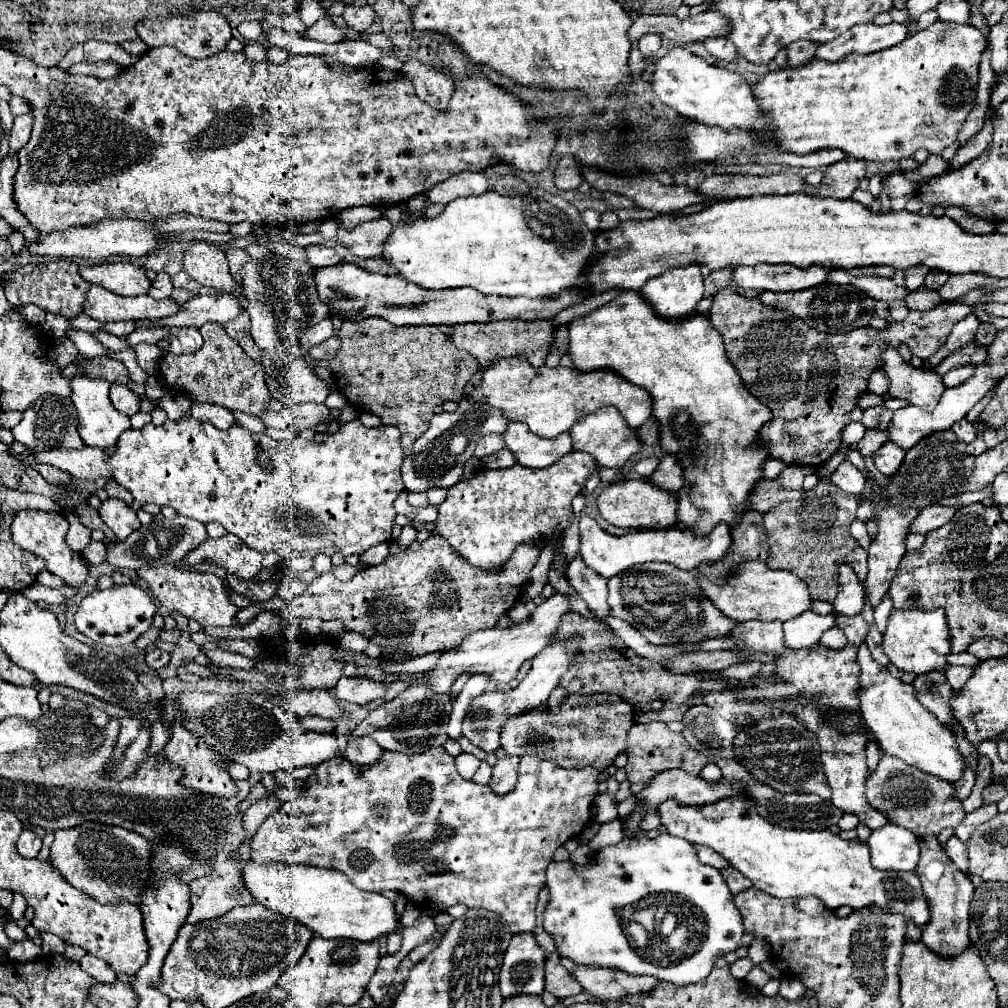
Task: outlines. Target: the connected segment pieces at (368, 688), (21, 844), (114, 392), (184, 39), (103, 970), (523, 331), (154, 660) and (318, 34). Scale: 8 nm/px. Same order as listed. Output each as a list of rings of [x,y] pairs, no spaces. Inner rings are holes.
[[[341,677],[335,687],[335,697],[341,701],[365,705],[375,699],[381,699],[385,691],[387,691],[387,685],[379,681],[359,679],[359,677]]]
[[[23,829],[21,837],[19,837],[19,841],[17,841],[17,851],[19,851],[23,857],[33,859],[33,857],[37,857],[37,853],[41,851],[41,845],[43,845],[43,841],[41,841],[39,835],[35,835],[35,833],[29,831],[29,829]]]
[[[111,385],[109,397],[113,407],[121,413],[127,413],[127,417],[139,413],[139,397],[131,389],[123,389],[121,385]]]
[[[199,9],[197,13],[191,13],[187,17],[153,17],[153,19],[143,21],[143,25],[139,25],[137,33],[147,47],[169,45],[193,59],[205,59],[205,57],[225,51],[225,45],[231,35],[227,19],[221,13],[211,11],[211,9]]]
[[[85,955],[83,961],[81,961],[81,965],[83,965],[85,971],[89,971],[91,975],[95,975],[95,979],[101,981],[101,983],[115,983],[117,981],[117,973],[103,959],[97,959],[93,955]]]
[[[505,319],[505,321],[493,321],[493,323],[467,323],[467,325],[455,325],[449,339],[457,349],[465,349],[471,355],[475,355],[481,365],[487,365],[487,361],[503,359],[503,357],[525,357],[533,367],[545,365],[547,353],[543,353],[543,341],[547,341],[547,321],[519,321],[519,319]]]
[[[149,649],[149,651],[147,651],[147,655],[145,655],[145,665],[147,665],[149,669],[153,669],[153,671],[157,671],[157,669],[165,667],[167,663],[169,663],[169,653],[165,653],[165,651]]]
[[[321,19],[317,25],[309,27],[305,31],[305,35],[309,39],[315,39],[315,41],[325,41],[325,43],[341,43],[345,41],[345,35],[341,29],[337,29],[329,19]]]

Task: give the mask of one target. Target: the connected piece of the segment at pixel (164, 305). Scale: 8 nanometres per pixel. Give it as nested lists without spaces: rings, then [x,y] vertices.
[[[93,287],[87,293],[87,299],[83,303],[83,313],[91,319],[97,319],[101,323],[111,321],[139,321],[139,319],[163,319],[171,313],[179,311],[179,303],[173,299],[155,301],[145,295],[137,297],[119,297],[103,287]]]

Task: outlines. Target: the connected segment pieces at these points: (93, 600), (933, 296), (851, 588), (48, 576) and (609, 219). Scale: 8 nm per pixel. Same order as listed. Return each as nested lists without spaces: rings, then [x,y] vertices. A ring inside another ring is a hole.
[[[119,585],[105,591],[91,591],[79,605],[75,613],[75,627],[79,633],[89,637],[95,643],[103,643],[109,647],[123,647],[139,639],[151,623],[157,607],[147,591],[137,585]]]
[[[921,287],[921,289],[917,289],[917,291],[913,291],[913,293],[907,295],[905,305],[907,305],[909,309],[929,311],[929,309],[933,309],[933,307],[945,303],[945,301],[947,301],[947,299],[943,299],[937,291],[929,291],[927,287]]]
[[[841,565],[839,569],[839,593],[833,601],[835,613],[845,617],[855,617],[863,611],[865,597],[863,597],[863,585],[855,577],[853,569],[849,565]]]
[[[45,569],[37,575],[37,581],[39,581],[41,585],[47,585],[47,587],[63,587],[63,585],[65,585],[65,581],[63,581],[63,579],[55,577],[53,573],[47,573]]]
[[[607,211],[601,215],[601,223],[599,223],[599,231],[611,231],[619,225],[619,217],[613,211]]]

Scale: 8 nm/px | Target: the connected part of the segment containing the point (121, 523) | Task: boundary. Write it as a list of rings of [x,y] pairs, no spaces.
[[[107,499],[101,509],[99,509],[101,519],[107,523],[107,527],[115,533],[117,541],[123,541],[129,533],[133,533],[135,529],[141,527],[135,511],[131,507],[127,507],[123,501],[119,499]]]

